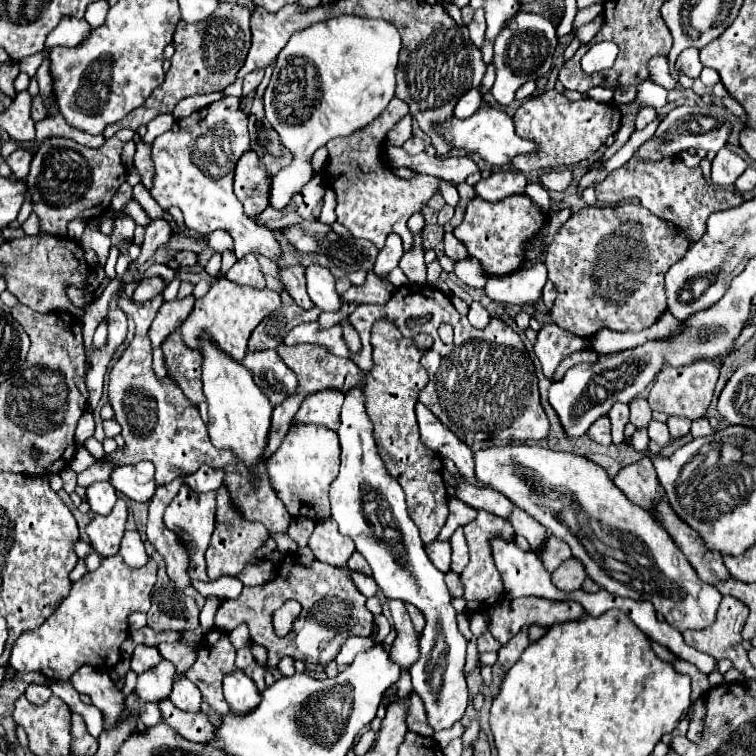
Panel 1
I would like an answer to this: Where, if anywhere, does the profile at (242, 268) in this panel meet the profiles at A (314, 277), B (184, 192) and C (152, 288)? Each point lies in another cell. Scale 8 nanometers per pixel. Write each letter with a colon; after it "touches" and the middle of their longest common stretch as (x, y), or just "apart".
A: apart
B: touches (245, 255)
C: apart

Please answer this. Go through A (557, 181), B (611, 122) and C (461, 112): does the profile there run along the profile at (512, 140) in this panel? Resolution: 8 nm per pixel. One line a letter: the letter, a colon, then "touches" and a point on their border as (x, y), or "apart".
A: apart
B: touches (522, 138)
C: touches (468, 116)

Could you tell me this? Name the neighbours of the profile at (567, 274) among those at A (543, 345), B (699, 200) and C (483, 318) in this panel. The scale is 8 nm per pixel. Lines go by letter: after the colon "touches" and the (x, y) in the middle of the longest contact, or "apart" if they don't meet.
A: touches (570, 332)
B: touches (666, 222)
C: apart

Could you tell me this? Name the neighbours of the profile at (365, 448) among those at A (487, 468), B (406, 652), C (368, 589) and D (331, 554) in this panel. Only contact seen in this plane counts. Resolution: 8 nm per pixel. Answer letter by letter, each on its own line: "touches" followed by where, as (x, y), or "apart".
A: apart
B: touches (418, 652)
C: touches (375, 581)
D: touches (341, 533)

